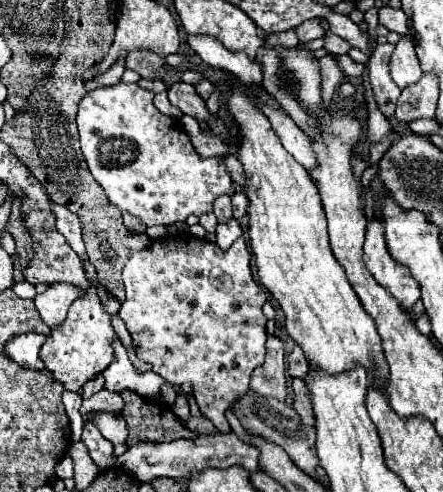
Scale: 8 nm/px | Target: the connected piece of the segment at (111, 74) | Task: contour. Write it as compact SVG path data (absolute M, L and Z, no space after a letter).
M118 57L118 59L110 65L110 69L108 69L106 73L98 75L98 79L94 79L94 81L88 81L86 89L96 89L96 87L104 87L104 85L116 85L116 83L120 81L124 69L126 69L126 67L124 67L124 61L126 61L126 57Z

